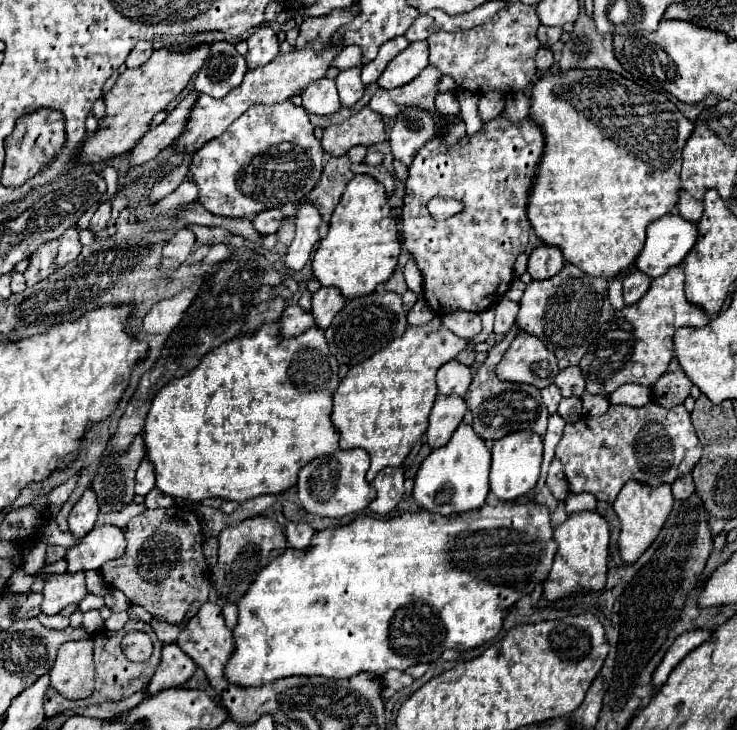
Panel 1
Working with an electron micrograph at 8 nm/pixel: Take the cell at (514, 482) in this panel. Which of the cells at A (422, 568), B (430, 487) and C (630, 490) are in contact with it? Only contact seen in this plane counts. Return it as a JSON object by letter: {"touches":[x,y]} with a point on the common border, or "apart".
{"A":{"touches":[509,501]},"B":{"touches":[489,470]},"C":"apart"}

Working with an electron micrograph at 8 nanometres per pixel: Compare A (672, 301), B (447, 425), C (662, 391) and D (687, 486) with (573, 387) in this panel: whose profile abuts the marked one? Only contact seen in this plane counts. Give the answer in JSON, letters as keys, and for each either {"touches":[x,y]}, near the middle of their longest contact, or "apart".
{"A":{"touches":[583,376]},"B":"apart","C":"apart","D":"apart"}

